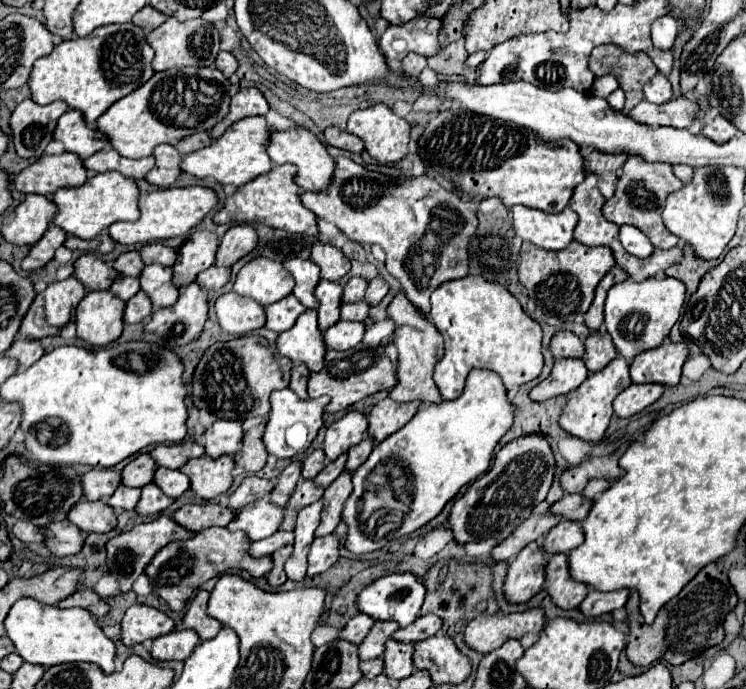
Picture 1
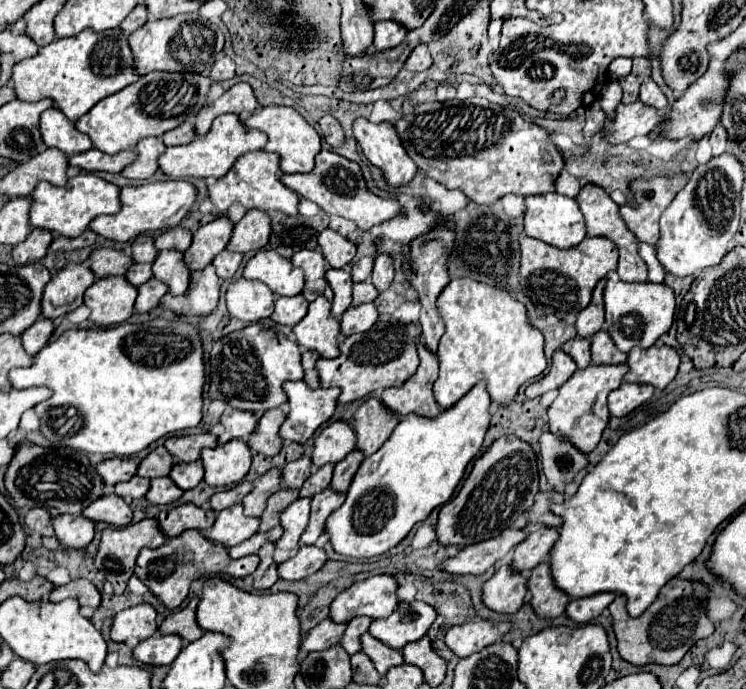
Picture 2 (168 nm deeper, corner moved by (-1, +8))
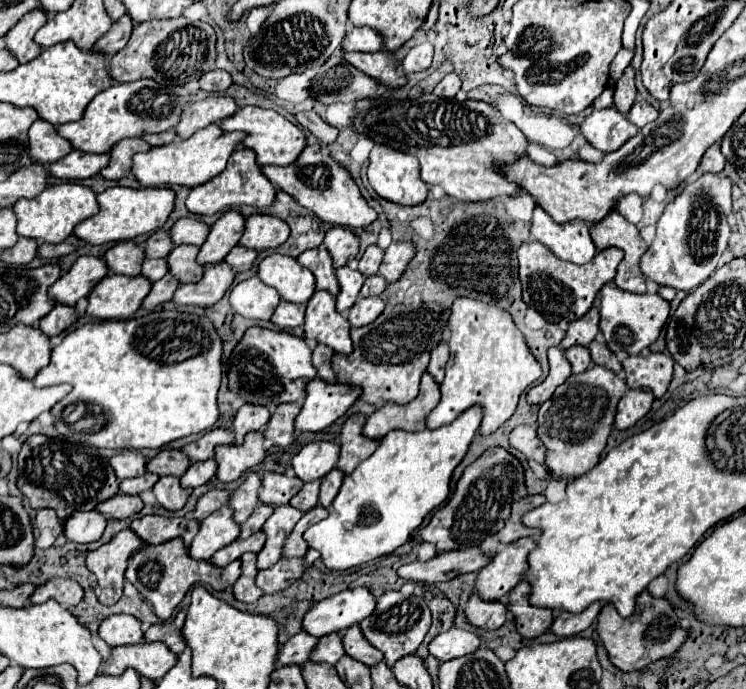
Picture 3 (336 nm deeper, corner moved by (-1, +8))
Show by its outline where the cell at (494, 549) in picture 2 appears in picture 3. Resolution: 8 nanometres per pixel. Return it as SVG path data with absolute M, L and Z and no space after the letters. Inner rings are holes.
M479 546L469 550L449 550L435 556L429 562L411 562L397 570L403 580L417 582L447 582L459 574L479 572L489 562L489 556L481 552Z

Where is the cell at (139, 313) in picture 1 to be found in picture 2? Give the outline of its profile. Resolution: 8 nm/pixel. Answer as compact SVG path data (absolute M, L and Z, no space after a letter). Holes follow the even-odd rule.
M149 280L145 282L143 286L139 286L139 296L137 296L137 302L135 302L135 310L137 312L149 312L153 310L161 298L167 294L169 288L165 288L163 282L157 282L157 280Z

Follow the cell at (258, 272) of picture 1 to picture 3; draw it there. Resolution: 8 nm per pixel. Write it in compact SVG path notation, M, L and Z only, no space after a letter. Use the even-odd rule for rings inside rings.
M271 254L263 258L257 266L257 278L273 286L281 298L295 304L305 304L315 292L313 274L299 266L295 258L283 254Z

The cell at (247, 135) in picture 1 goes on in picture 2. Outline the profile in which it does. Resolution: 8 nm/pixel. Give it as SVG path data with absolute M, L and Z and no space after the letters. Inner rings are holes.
M221 114L213 120L211 130L205 136L197 136L191 144L185 146L171 146L165 150L165 154L161 154L161 158L157 160L159 170L173 178L173 180L185 180L185 178L221 178L227 174L227 170L233 166L233 162L245 154L245 152L253 152L253 150L263 150L263 146L267 144L267 136L265 132L259 130L251 130L247 126L241 126L243 122L239 120L237 114Z

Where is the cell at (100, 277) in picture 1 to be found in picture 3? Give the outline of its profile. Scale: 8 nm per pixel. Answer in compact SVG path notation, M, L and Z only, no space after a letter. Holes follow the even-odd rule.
M119 242L105 252L105 264L113 274L137 276L141 272L141 262L145 260L143 248L135 242Z

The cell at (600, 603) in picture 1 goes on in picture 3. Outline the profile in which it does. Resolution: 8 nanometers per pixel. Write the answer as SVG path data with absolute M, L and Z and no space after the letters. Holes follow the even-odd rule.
M593 602L593 606L585 608L581 614L569 614L569 612L557 612L553 626L549 628L551 632L555 632L557 636L575 636L583 630L587 630L595 618L601 612L601 602Z

